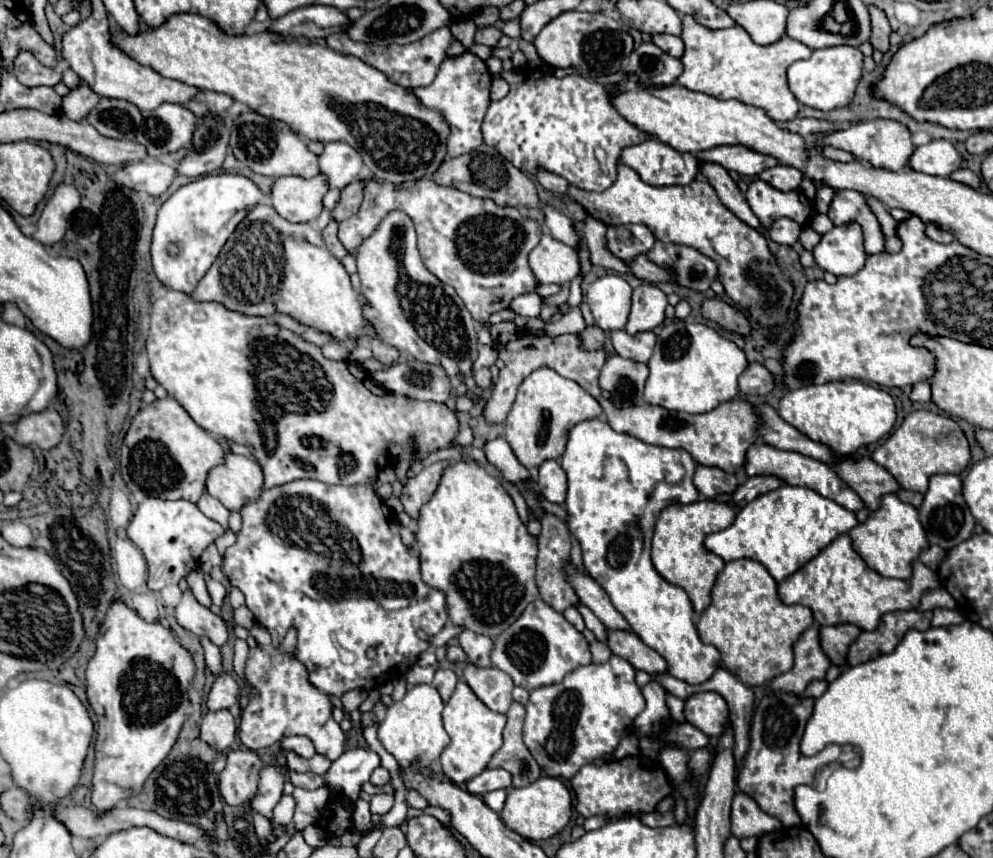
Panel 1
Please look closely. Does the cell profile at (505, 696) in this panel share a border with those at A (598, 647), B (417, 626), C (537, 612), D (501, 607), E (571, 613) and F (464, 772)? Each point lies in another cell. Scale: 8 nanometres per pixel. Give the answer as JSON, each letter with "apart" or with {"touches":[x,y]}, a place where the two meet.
{"A":"apart","B":"apart","C":{"touches":[505,672]},"D":"apart","E":"apart","F":{"touches":[479,698]}}

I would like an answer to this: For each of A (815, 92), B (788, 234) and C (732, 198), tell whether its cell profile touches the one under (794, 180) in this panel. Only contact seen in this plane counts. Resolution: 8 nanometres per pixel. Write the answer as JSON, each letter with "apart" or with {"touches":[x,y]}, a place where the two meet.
{"A":"apart","B":"apart","C":"apart"}

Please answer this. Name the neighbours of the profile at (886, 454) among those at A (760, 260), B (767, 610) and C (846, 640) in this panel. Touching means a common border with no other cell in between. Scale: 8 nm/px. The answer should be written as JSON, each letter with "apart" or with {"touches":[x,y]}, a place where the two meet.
{"A":"apart","B":"apart","C":"apart"}

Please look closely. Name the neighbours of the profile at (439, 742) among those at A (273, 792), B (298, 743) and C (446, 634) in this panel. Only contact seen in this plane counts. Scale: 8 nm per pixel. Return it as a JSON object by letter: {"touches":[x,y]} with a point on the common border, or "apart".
{"A":"apart","B":"apart","C":"apart"}

